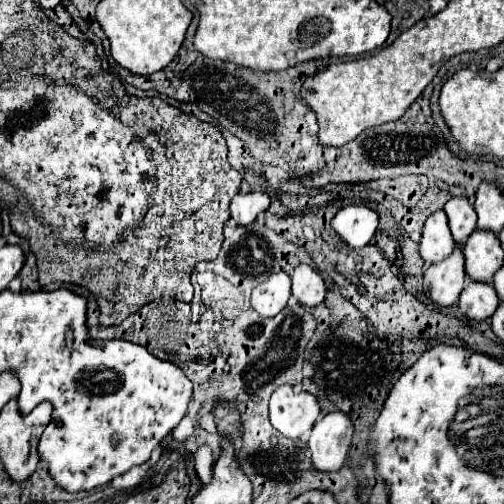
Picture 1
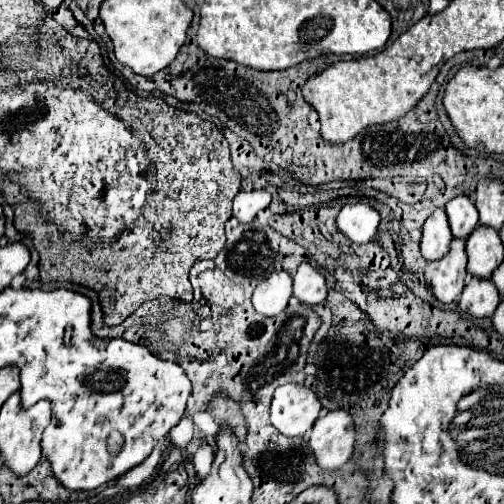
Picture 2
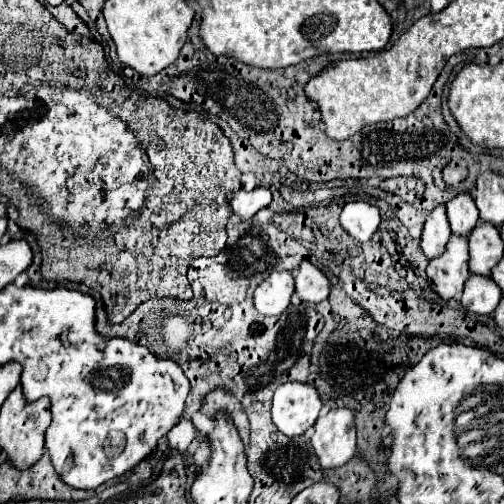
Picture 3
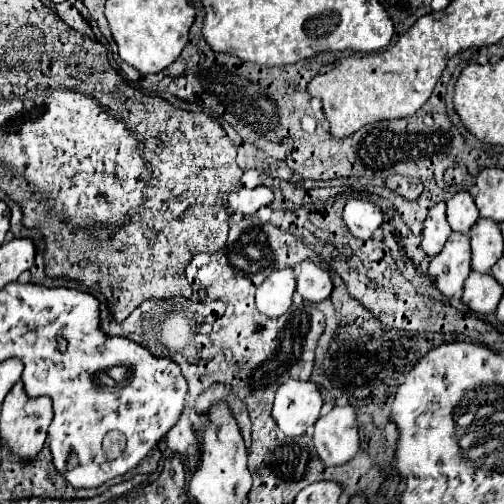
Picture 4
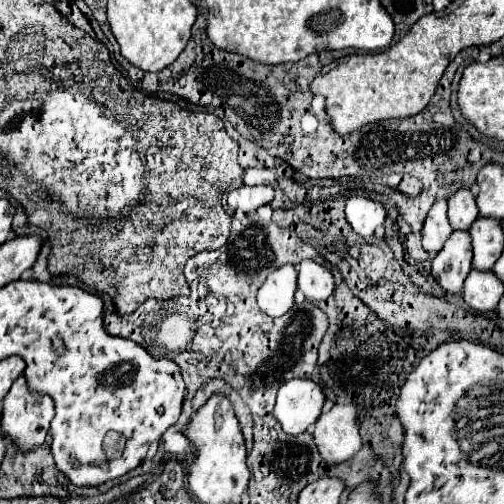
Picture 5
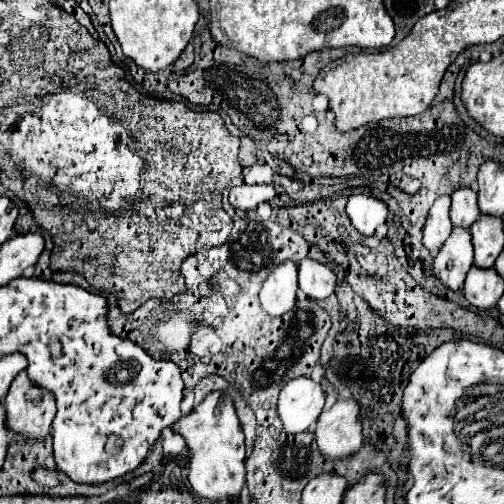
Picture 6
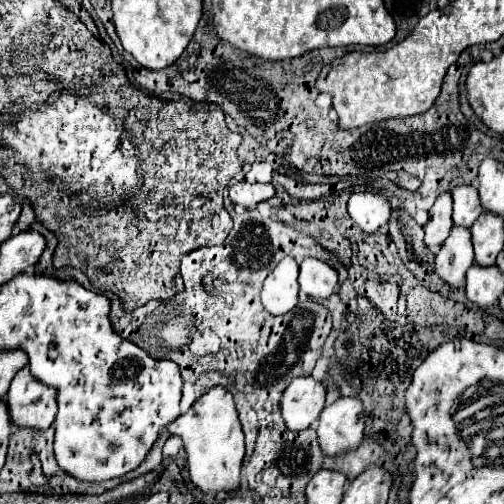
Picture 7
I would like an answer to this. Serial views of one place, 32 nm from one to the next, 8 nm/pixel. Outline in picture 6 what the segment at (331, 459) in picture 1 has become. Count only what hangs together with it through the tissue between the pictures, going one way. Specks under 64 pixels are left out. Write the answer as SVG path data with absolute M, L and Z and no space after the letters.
M338 400L316 422L316 442L326 458L346 458L362 446L362 414L356 400Z

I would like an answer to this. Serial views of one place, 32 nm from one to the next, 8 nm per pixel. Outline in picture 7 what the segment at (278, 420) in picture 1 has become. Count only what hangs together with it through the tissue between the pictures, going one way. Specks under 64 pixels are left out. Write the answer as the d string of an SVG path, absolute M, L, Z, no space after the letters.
M312 376L294 378L282 394L282 416L288 430L300 432L310 428L326 400L326 388L322 382L316 382Z

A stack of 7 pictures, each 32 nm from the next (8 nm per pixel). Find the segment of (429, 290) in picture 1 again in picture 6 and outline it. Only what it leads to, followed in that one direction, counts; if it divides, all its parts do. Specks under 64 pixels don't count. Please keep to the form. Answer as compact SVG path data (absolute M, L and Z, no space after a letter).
M454 228L438 256L434 258L434 274L450 290L460 290L464 286L466 272L474 264L474 252L470 242L470 232L464 228Z

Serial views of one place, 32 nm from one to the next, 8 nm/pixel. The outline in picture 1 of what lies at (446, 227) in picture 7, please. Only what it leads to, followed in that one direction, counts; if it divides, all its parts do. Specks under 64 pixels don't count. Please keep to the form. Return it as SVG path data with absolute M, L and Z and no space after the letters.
M436 210L434 214L428 216L424 230L422 230L422 240L420 240L420 256L424 258L426 264L442 262L452 254L452 234L448 228L448 220L442 210Z

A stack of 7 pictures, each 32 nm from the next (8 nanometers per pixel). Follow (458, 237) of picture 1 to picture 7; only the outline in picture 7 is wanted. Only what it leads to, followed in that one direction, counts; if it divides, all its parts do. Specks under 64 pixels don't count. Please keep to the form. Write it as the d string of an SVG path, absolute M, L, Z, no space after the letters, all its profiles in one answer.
M462 184L452 188L452 198L454 198L454 214L452 214L454 224L470 228L476 222L476 218L484 212L484 208L480 208L478 190L470 184Z

